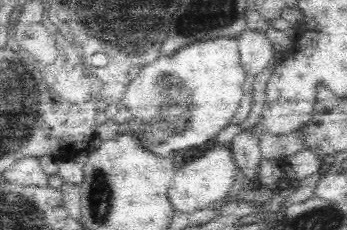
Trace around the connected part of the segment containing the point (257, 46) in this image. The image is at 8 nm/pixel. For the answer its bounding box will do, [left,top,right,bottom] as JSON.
[235,30,273,76]

